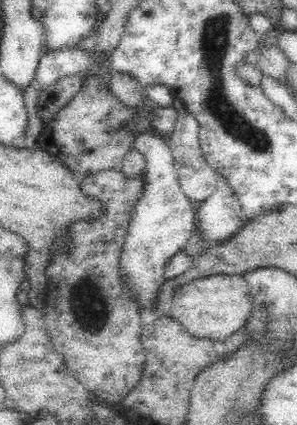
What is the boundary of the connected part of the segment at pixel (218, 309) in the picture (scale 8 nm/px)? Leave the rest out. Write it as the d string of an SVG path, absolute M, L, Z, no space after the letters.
M209 275L180 287L173 295L171 318L178 321L190 335L224 342L247 323L252 313L252 293L247 281L238 275Z

